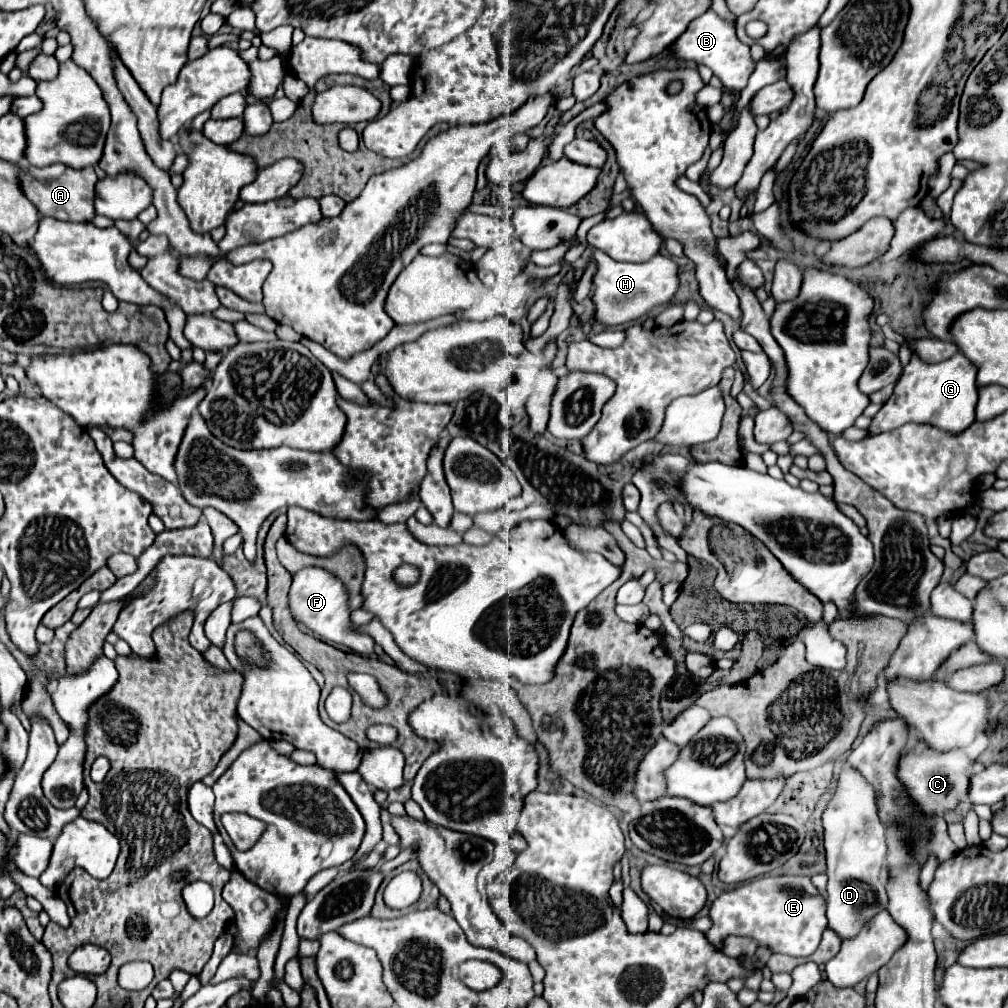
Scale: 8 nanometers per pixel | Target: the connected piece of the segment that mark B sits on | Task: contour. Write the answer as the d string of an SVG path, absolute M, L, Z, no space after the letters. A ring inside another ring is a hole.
M708 10L706 14L698 16L686 28L686 32L668 46L668 50L670 50L670 56L674 56L674 58L678 58L682 62L692 60L698 66L700 64L702 66L708 66L714 72L714 76L720 78L720 82L722 82L722 86L726 90L732 90L734 88L734 90L740 92L748 84L750 74L754 71L755 64L750 55L750 47L736 38L734 26L728 24L728 22L724 22L724 20L720 20L714 10Z

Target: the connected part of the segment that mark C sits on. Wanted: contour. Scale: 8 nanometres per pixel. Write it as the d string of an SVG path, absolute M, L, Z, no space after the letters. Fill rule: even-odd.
M912 748L906 750L904 758L900 758L898 774L902 782L908 786L908 792L918 798L920 806L924 810L932 810L936 814L942 814L946 810L954 810L958 804L958 796L968 792L968 776L966 768L970 764L970 758L962 750L952 750L948 754L934 754L934 750L924 750L916 754Z

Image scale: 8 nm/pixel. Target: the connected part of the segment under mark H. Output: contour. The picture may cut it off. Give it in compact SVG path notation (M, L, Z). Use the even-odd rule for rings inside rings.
M594 248L592 256L596 260L596 274L594 274L594 294L592 302L596 306L596 318L606 326L616 326L624 322L632 322L652 310L658 304L670 302L674 292L678 290L678 266L666 256L654 256L648 262L618 262L612 260L602 250Z

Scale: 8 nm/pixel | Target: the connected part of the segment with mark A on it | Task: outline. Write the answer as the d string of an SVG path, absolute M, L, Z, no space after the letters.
M22 166L20 172L20 188L24 196L36 206L40 216L52 216L56 220L66 222L90 222L94 218L94 186L98 182L98 176L94 168L88 170L68 170L68 166Z

